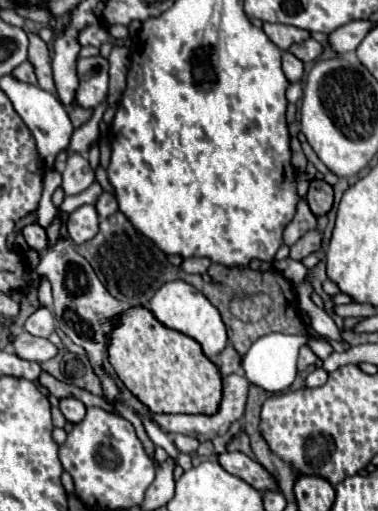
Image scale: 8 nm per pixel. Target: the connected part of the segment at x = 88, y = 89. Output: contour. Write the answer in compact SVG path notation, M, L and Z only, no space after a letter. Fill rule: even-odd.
M101 55L97 57L79 57L77 59L79 89L75 91L75 105L85 109L95 109L107 97L109 83L109 61Z

